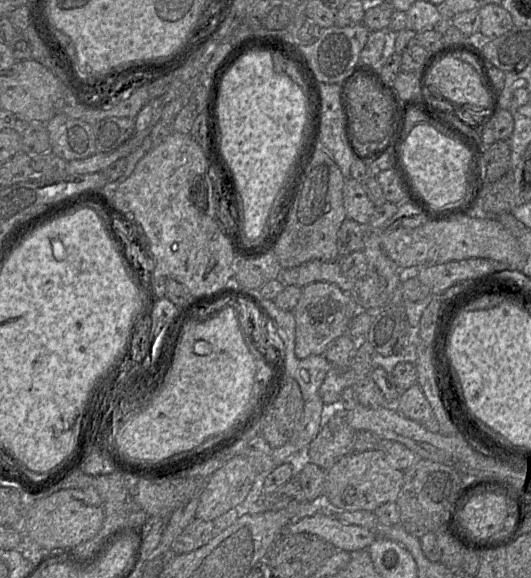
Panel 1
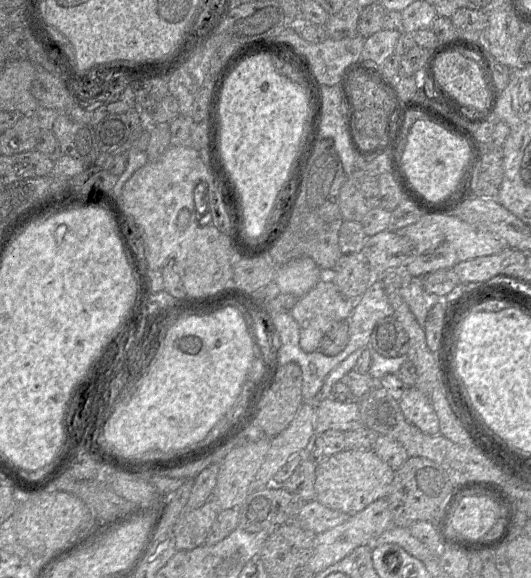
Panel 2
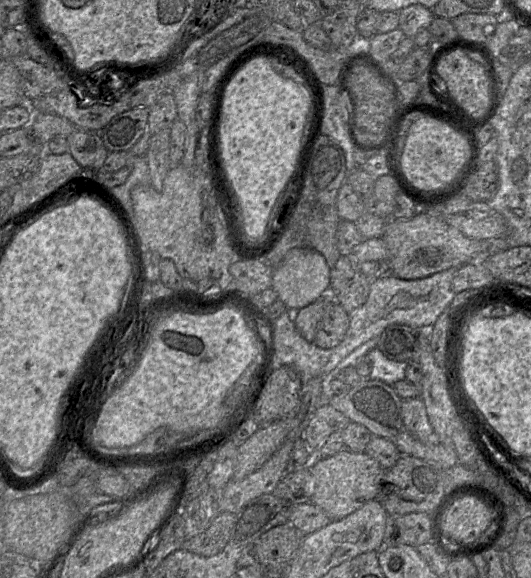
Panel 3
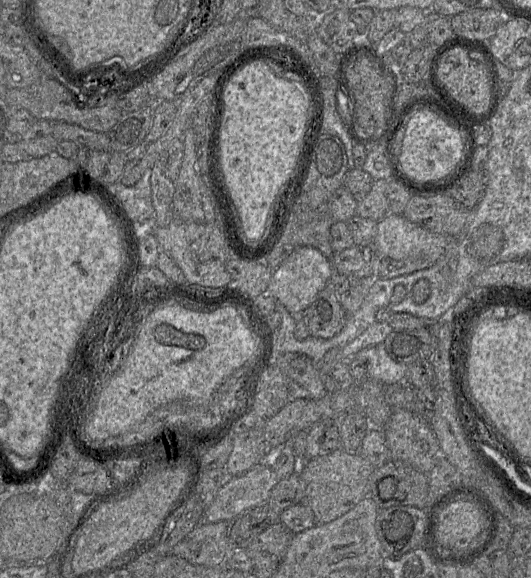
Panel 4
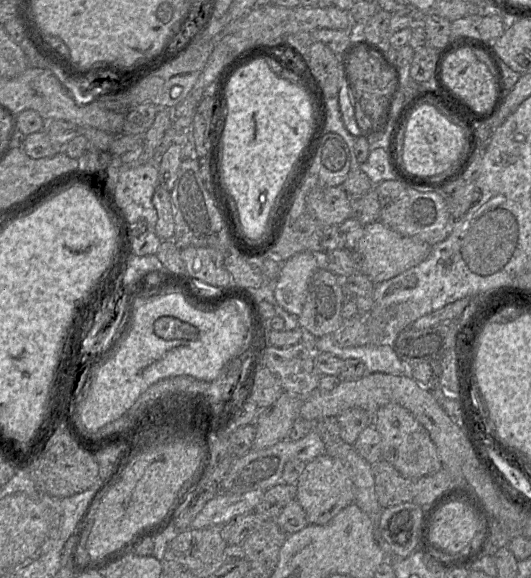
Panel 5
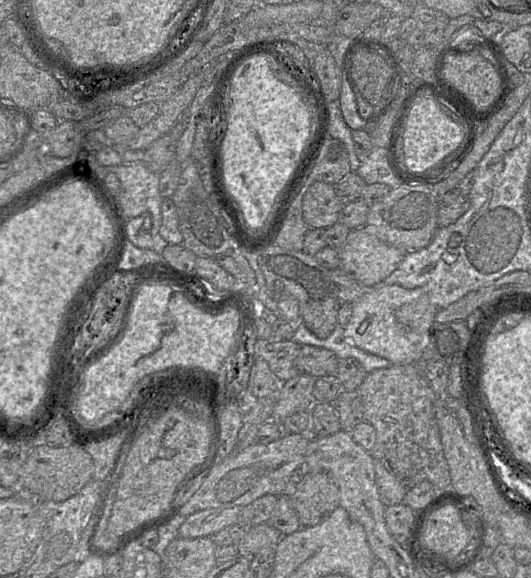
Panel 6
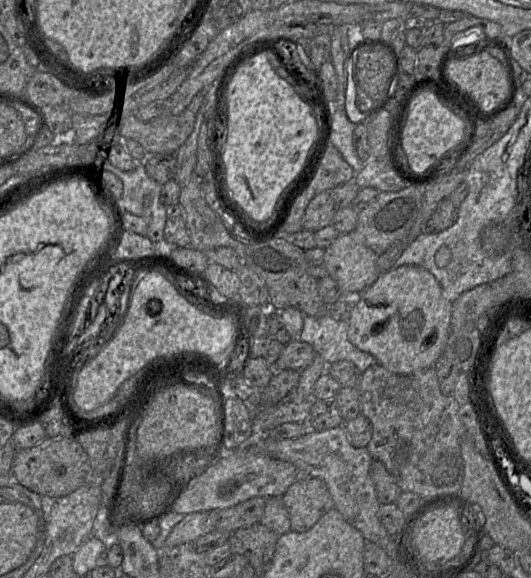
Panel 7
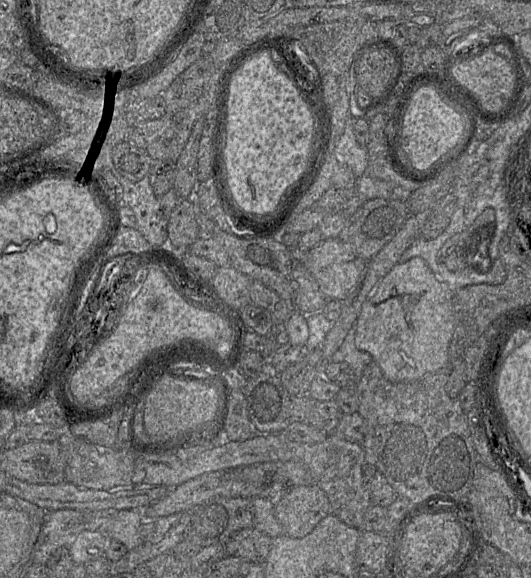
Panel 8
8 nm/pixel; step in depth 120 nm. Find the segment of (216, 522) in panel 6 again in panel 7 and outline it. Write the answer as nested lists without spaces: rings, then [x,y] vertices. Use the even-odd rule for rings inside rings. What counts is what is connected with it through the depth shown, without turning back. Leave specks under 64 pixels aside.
[[[199,511],[189,513],[177,523],[165,541],[164,548],[171,548],[184,543],[193,543],[197,538],[216,528],[217,511]]]

